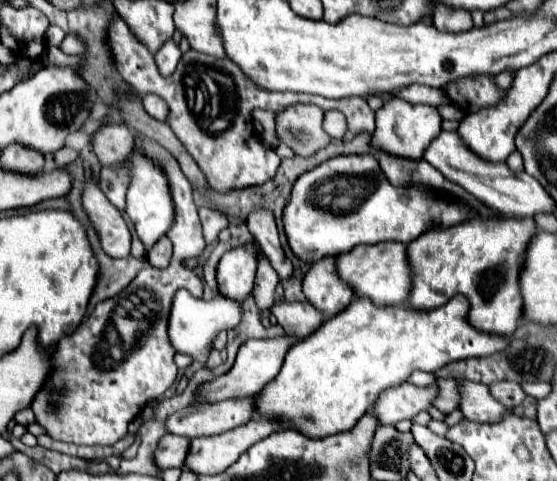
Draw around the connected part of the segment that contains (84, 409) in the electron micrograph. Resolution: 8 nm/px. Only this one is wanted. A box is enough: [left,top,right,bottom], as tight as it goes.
[31,134,205,446]

